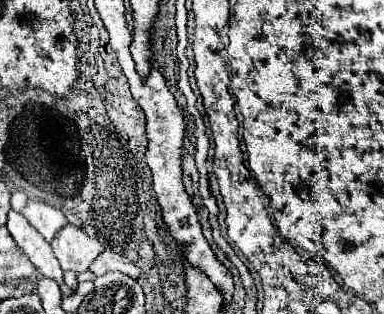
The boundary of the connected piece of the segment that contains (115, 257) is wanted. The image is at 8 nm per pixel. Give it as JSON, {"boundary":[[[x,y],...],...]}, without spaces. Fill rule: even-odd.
{"boundary":[[[106,249],[104,253],[100,253],[96,257],[96,261],[90,265],[90,271],[94,271],[96,275],[104,275],[108,271],[120,271],[120,273],[126,273],[130,277],[140,277],[140,269],[124,255],[112,251],[112,249]]]}

